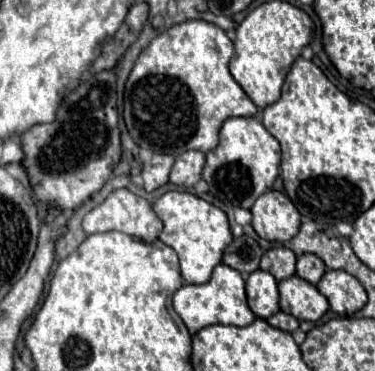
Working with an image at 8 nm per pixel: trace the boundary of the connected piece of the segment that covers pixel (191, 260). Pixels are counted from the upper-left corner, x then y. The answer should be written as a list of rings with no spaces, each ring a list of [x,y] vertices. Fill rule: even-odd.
[[[167,191],[153,203],[153,211],[163,223],[163,231],[159,233],[159,241],[173,247],[179,255],[181,275],[187,283],[205,283],[209,281],[213,267],[221,263],[225,245],[229,245],[231,231],[227,223],[227,215],[215,205],[191,195],[187,191]]]

